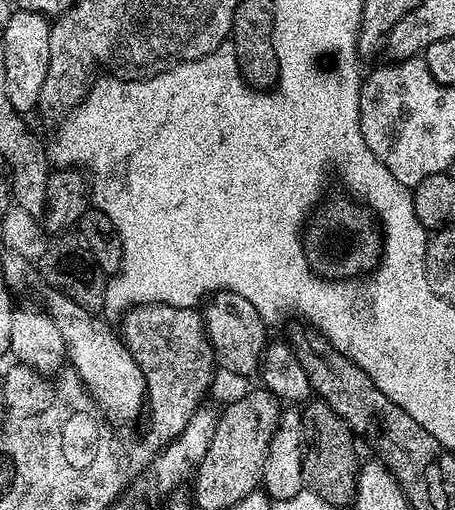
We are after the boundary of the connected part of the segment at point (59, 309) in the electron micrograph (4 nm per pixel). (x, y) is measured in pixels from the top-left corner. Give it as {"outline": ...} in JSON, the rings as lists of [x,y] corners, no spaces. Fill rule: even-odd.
{"outline":[[[55,289],[45,290],[43,310],[58,327],[62,335],[67,362],[76,370],[75,378],[83,383],[84,390],[92,396],[97,408],[113,424],[132,423],[141,418],[146,407],[146,381],[138,361],[128,352],[123,338],[104,317],[95,319],[89,308],[78,305],[69,295]]]}

